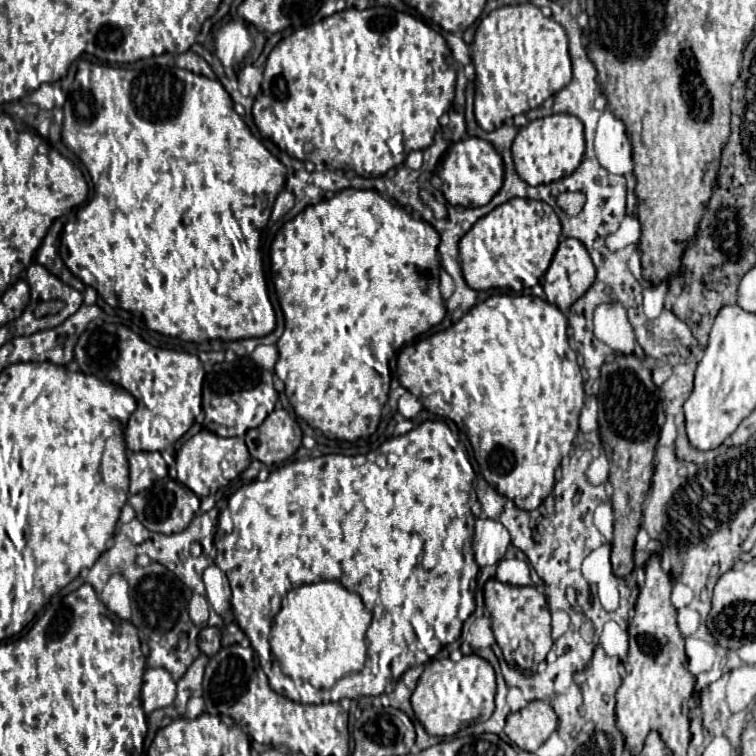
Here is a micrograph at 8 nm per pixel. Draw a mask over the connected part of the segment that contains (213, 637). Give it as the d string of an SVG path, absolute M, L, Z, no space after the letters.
M202 627L198 635L200 651L212 657L216 651L220 651L220 629L218 627Z

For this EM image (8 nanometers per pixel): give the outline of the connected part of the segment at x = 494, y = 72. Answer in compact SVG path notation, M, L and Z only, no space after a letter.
M532 3L506 5L488 13L474 35L476 99L474 115L484 131L494 131L506 119L540 107L572 79L568 35L552 17L544 17Z

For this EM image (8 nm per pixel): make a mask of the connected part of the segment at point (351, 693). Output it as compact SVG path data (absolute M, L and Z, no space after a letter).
M424 421L422 425L414 427L406 435L392 437L386 443L382 443L376 451L366 453L366 455L346 456L329 454L322 455L322 457L314 457L314 459L306 459L306 461L292 461L288 465L282 465L282 467L274 469L268 475L266 481L252 481L252 483L240 487L228 499L226 509L218 517L217 530L214 536L214 545L218 549L218 555L216 555L216 561L214 563L226 573L228 583L232 585L230 587L232 593L231 606L232 611L234 611L235 620L240 625L240 629L246 633L252 649L260 657L262 667L266 667L266 665L272 663L271 648L268 639L273 619L281 609L281 600L296 585L316 583L316 581L322 581L322 579L324 581L338 581L348 591L358 593L362 597L362 601L364 601L366 607L372 607L372 625L368 629L368 661L366 661L366 667L360 673L354 673L354 675L348 675L348 677L336 681L338 685L332 687L332 689L316 689L308 681L292 679L296 685L294 687L296 687L296 691L300 695L300 701L295 702L302 704L320 704L340 701L342 697L356 699L356 697L364 697L364 695L372 695L372 697L382 695L384 689L386 689L386 685L390 681L397 681L409 667L426 664L427 661L430 661L437 655L442 649L442 645L448 645L448 643L452 643L452 641L456 641L460 637L463 623L475 610L472 588L476 586L476 578L480 571L479 566L475 562L472 549L472 536L474 535L474 521L476 519L472 515L469 499L475 477L476 473L471 465L466 449L464 449L464 446L447 424L444 421Z

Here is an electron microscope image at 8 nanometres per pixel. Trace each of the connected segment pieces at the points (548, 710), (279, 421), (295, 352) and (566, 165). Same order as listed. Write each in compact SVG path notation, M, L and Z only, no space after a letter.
M532 701L518 713L508 715L504 731L512 744L534 753L556 729L556 711L544 701Z
M276 409L260 427L250 429L244 439L252 459L274 465L290 459L298 451L302 431L288 411Z
M352 187L340 191L338 195L334 195L328 201L306 207L300 215L296 215L292 221L284 223L284 227L278 231L278 235L270 247L270 257L272 257L270 277L276 287L276 293L278 293L284 317L286 317L286 329L284 329L282 337L278 339L280 357L278 357L274 371L284 381L286 397L288 397L290 405L294 407L296 415L302 417L314 429L320 429L328 439L356 441L356 439L366 439L376 431L376 427L380 423L382 407L388 401L392 373L395 373L397 368L399 351L404 345L414 341L416 337L428 333L434 325L442 323L442 319L446 315L446 307L444 307L444 299L440 297L440 289L438 289L438 285L440 285L438 245L440 245L440 235L430 223L416 219L414 215L410 215L402 207L396 207L396 203L392 203L390 199L380 195L378 191L364 191L364 189L352 189Z
M556 113L556 115L548 115L542 119L530 121L526 127L520 129L520 133L512 145L516 173L528 185L534 185L534 187L542 185L542 183L552 183L552 181L564 179L580 167L584 147L586 147L584 125L580 123L580 119L576 119L570 113Z

